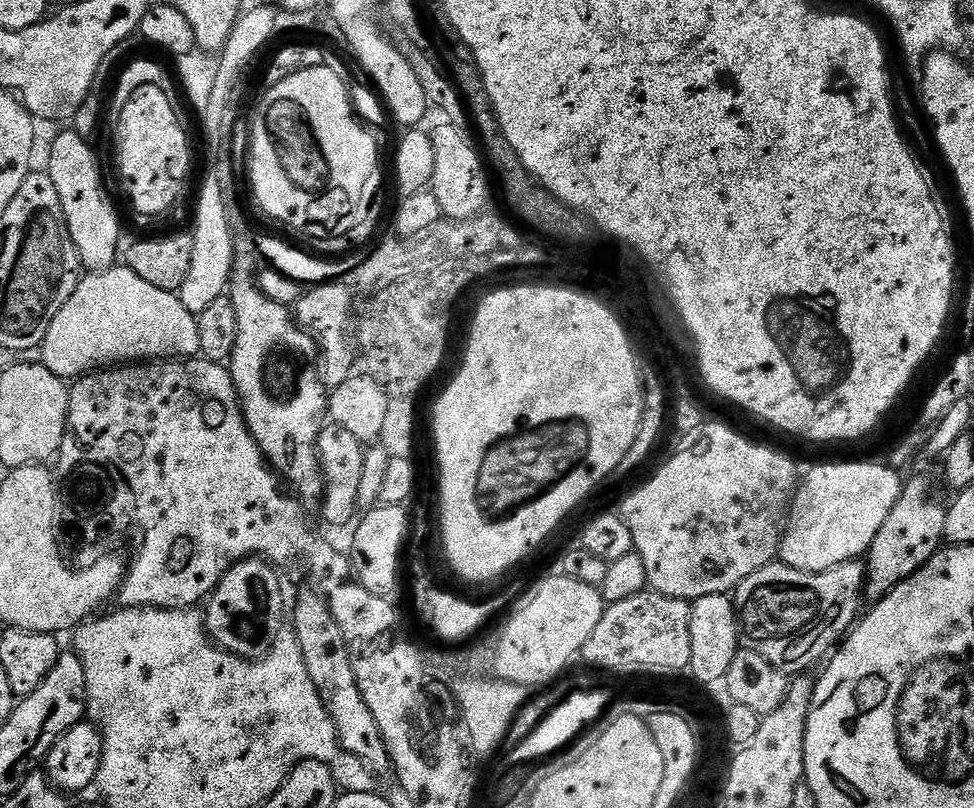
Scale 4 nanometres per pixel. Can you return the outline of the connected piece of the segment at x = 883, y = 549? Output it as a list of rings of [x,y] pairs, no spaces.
[[[916,476],[909,484],[907,481],[903,485],[898,502],[894,502],[894,510],[890,510],[886,522],[882,522],[882,530],[878,530],[866,553],[866,596],[869,601],[881,600],[899,584],[909,580],[922,566],[926,566],[930,558],[934,558],[934,554],[939,552],[945,543],[944,527],[947,513],[945,501],[942,502],[936,497],[936,488],[926,477]]]

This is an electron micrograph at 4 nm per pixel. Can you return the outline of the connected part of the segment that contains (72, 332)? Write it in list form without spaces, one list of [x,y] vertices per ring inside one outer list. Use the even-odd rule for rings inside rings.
[[[113,266],[104,272],[85,275],[74,290],[70,302],[58,310],[42,345],[43,365],[65,382],[75,381],[89,372],[109,366],[124,366],[129,362],[168,362],[173,358],[200,356],[196,316],[180,301],[175,292],[158,290],[150,282],[142,282],[127,266]]]

